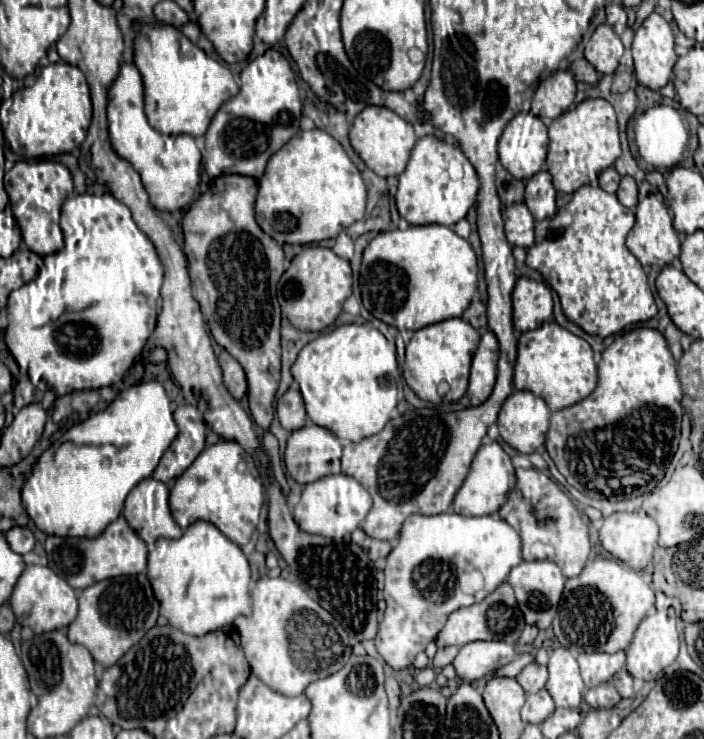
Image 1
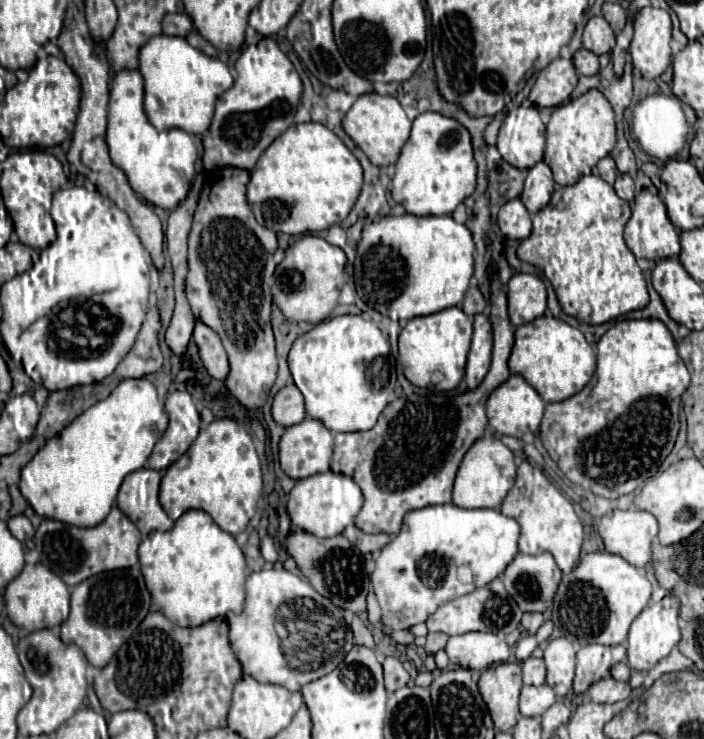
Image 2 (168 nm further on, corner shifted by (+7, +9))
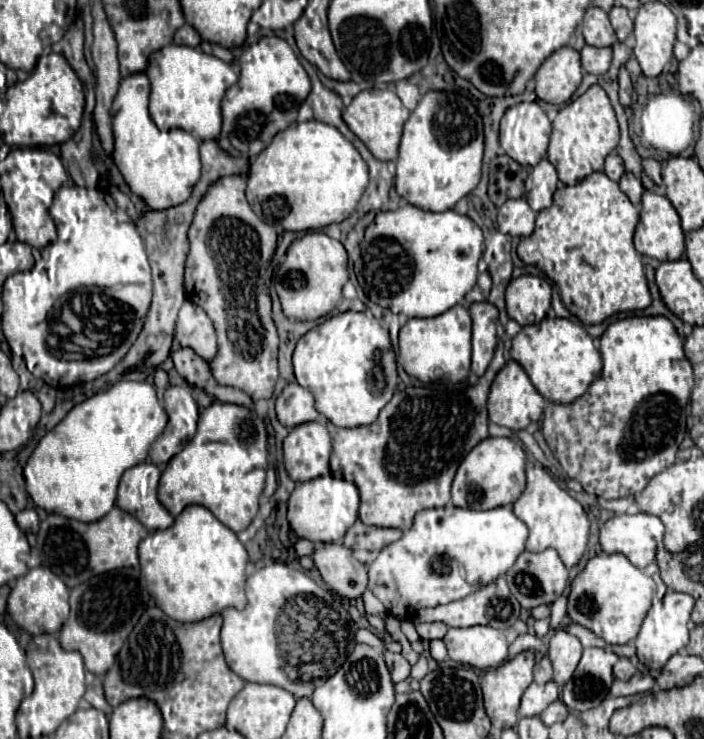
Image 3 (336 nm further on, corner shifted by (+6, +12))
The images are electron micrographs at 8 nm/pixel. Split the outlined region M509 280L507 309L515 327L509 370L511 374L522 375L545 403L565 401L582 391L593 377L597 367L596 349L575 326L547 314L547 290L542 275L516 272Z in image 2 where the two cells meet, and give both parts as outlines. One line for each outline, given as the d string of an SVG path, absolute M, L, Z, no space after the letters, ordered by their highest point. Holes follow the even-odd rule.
M515 273L508 281L507 309L513 327L547 315L547 290L542 275Z
M547 314L515 328L514 346L508 359L511 374L522 375L545 403L565 401L582 391L595 373L597 354L594 345L575 326Z

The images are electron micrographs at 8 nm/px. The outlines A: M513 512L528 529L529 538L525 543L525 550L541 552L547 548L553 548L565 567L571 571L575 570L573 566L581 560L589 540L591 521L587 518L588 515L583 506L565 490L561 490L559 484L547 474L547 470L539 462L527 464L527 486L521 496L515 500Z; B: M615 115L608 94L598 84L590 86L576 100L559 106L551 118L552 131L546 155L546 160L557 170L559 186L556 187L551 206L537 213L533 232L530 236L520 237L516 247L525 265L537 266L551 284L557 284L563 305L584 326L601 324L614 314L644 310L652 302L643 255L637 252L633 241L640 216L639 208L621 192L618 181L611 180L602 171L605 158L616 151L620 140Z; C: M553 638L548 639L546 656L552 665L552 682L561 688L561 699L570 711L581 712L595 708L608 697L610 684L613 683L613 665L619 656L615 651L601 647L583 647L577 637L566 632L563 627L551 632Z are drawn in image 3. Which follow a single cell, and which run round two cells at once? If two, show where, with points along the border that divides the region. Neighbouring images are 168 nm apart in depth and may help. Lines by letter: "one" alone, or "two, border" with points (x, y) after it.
A: one
B: two, border (601, 171), (593, 171), (572, 185), (559, 184)
C: two, border (584, 647), (581, 650), (580, 658), (572, 675), (560, 687)

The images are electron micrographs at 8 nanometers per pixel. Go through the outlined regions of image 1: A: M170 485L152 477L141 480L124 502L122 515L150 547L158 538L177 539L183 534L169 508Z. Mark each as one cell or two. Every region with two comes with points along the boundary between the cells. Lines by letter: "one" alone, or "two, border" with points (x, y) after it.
A: one

